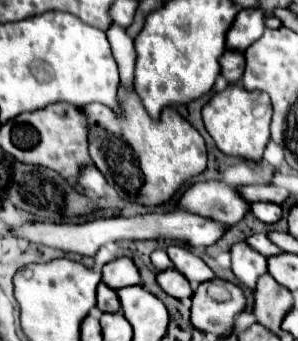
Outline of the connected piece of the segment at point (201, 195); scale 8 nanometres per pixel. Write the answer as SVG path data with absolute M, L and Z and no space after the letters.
M196 182L180 196L176 208L228 226L236 224L248 212L248 204L236 194L236 188L224 182Z

